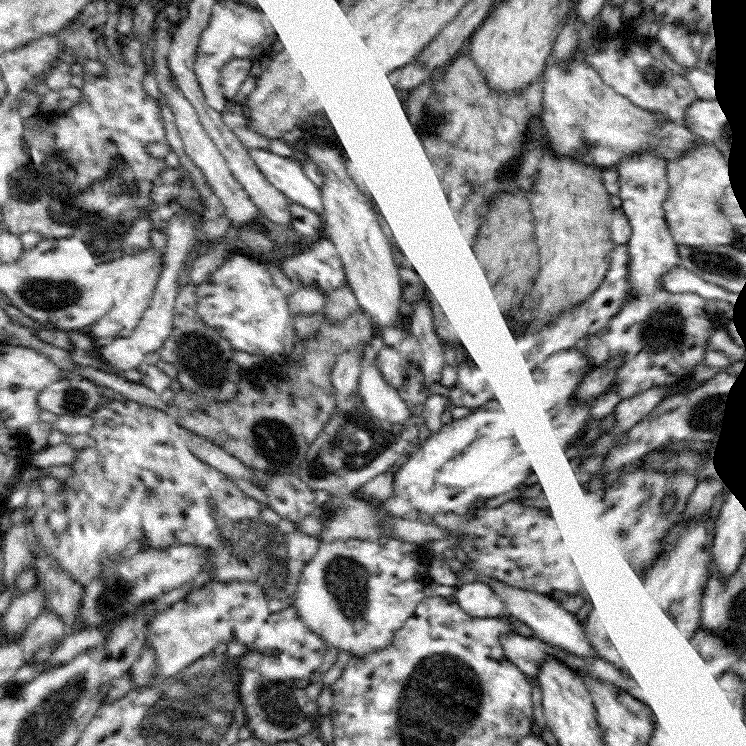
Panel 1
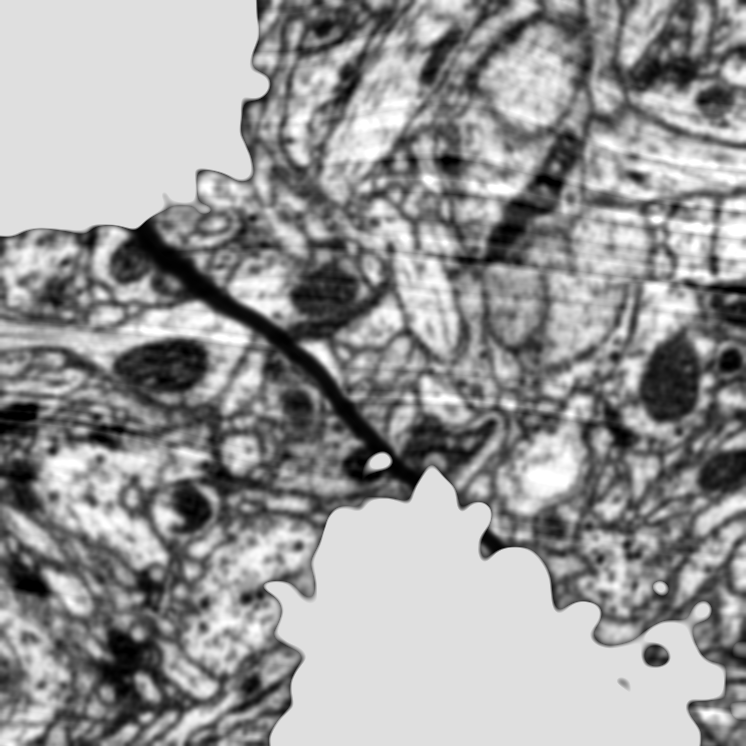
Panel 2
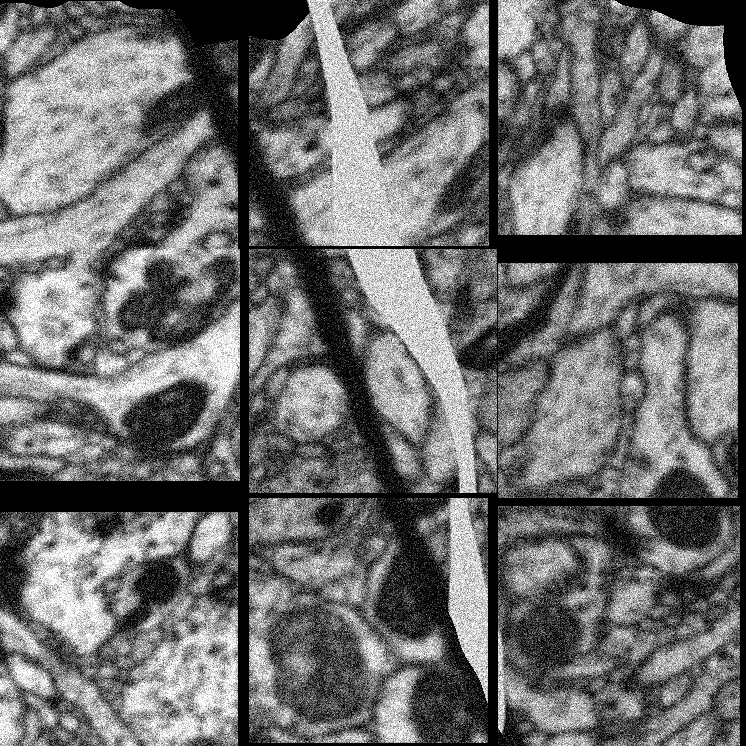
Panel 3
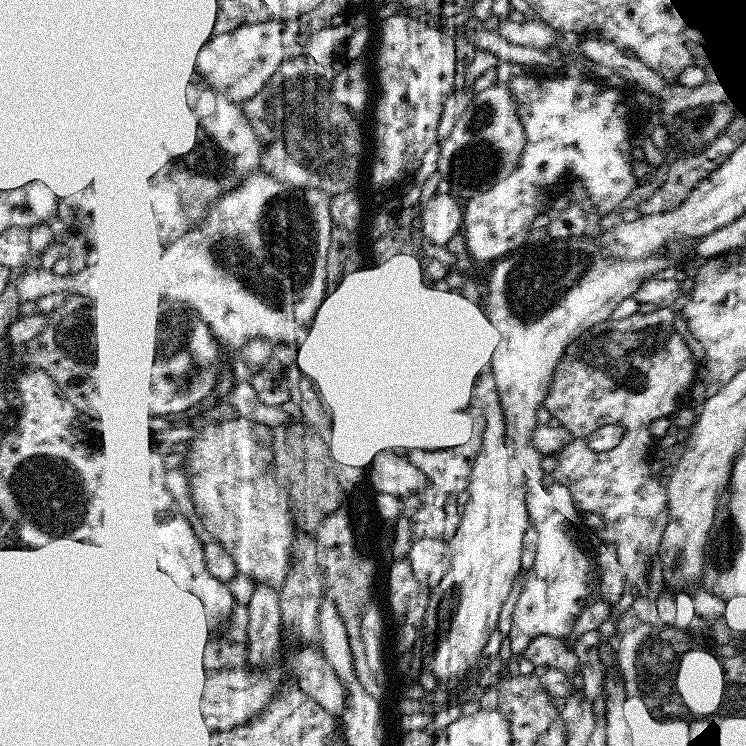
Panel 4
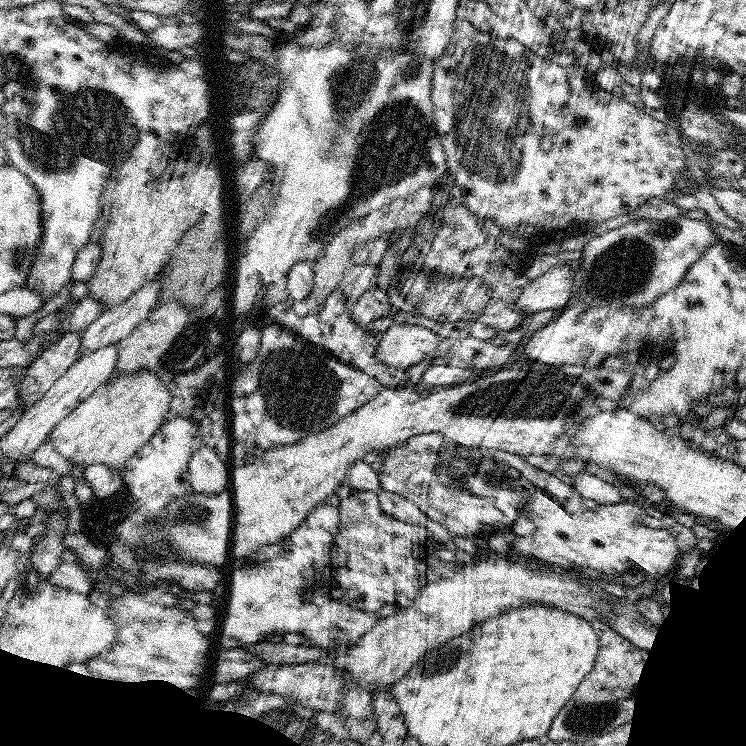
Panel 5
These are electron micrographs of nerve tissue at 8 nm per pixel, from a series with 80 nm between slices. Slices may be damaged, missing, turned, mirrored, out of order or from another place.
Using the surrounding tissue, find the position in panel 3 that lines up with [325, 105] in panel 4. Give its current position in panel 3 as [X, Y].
[295, 682]

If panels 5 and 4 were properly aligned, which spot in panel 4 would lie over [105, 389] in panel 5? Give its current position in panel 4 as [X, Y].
[356, 612]

